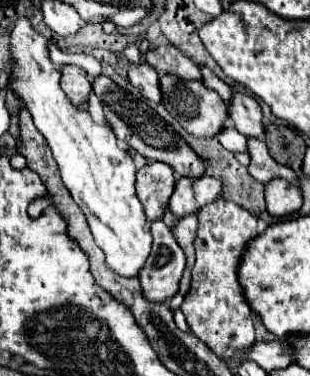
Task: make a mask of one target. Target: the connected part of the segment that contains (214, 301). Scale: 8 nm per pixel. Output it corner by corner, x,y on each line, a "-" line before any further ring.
216,200
198,212
198,236
196,236
196,264
192,268
190,292
184,296
180,310
186,316
190,332
198,336
216,356
232,356
236,350
248,350
254,338
254,312
244,298
244,290
238,280
240,258
244,256
248,242
258,236
256,216
230,200

